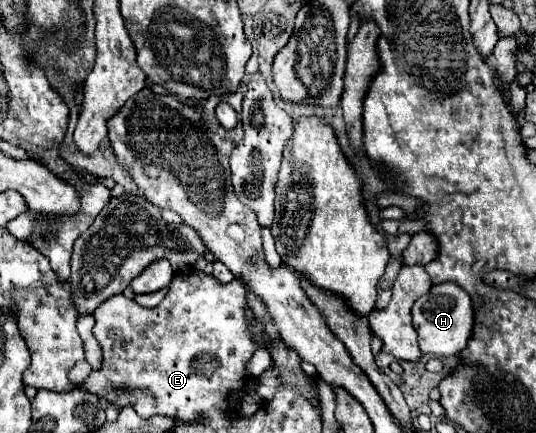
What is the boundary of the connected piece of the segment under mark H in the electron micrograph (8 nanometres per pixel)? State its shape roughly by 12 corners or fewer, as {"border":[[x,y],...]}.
{"border":[[439,283],[413,305],[423,355],[457,355],[473,329],[471,297]]}

